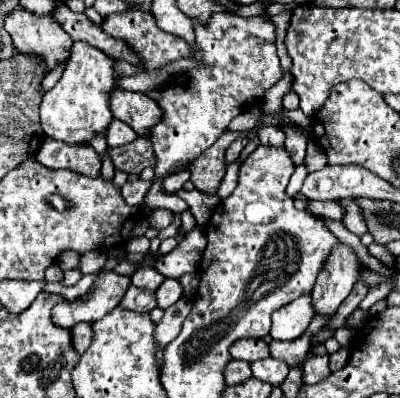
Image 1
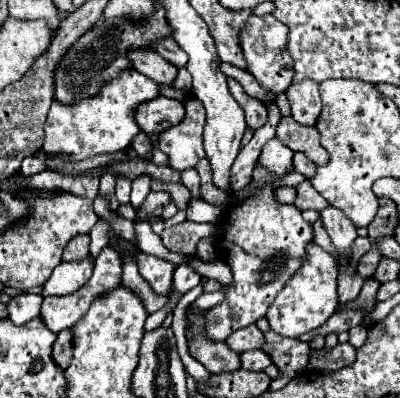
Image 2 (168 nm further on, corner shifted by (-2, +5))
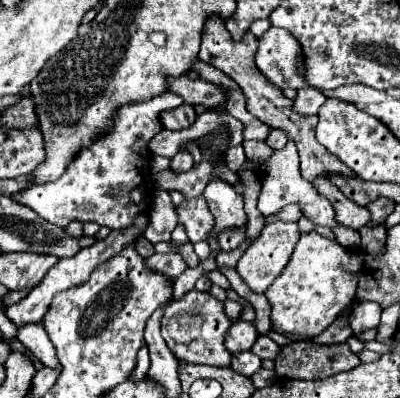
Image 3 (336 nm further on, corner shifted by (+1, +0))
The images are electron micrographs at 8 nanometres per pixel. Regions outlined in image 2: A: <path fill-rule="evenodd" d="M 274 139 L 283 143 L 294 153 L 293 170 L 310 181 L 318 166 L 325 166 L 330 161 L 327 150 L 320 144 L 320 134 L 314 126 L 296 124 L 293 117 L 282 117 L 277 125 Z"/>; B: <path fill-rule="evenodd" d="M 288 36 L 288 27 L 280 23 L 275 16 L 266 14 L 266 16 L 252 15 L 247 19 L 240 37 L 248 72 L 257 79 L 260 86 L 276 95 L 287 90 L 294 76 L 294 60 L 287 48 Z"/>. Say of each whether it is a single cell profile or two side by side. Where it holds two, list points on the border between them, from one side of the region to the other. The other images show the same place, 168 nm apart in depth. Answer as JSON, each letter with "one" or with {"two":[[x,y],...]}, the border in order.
{"A":{"two":[[294,153],[301,152],[317,166]]},"B":"one"}

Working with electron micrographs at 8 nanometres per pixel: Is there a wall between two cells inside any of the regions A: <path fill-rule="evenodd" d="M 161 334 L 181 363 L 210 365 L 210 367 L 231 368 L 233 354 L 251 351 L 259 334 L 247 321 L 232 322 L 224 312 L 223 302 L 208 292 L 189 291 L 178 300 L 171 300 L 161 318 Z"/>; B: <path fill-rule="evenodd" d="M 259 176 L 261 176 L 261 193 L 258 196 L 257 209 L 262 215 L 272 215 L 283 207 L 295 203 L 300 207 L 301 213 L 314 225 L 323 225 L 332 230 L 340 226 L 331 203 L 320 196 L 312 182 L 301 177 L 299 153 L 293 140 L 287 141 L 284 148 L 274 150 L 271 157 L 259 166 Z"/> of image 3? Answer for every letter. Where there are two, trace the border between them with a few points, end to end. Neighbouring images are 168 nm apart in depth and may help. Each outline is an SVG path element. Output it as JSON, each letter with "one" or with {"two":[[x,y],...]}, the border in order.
{"A":{"two":[[232,322],[225,332],[223,341],[225,348],[232,354]]},"B":"one"}

